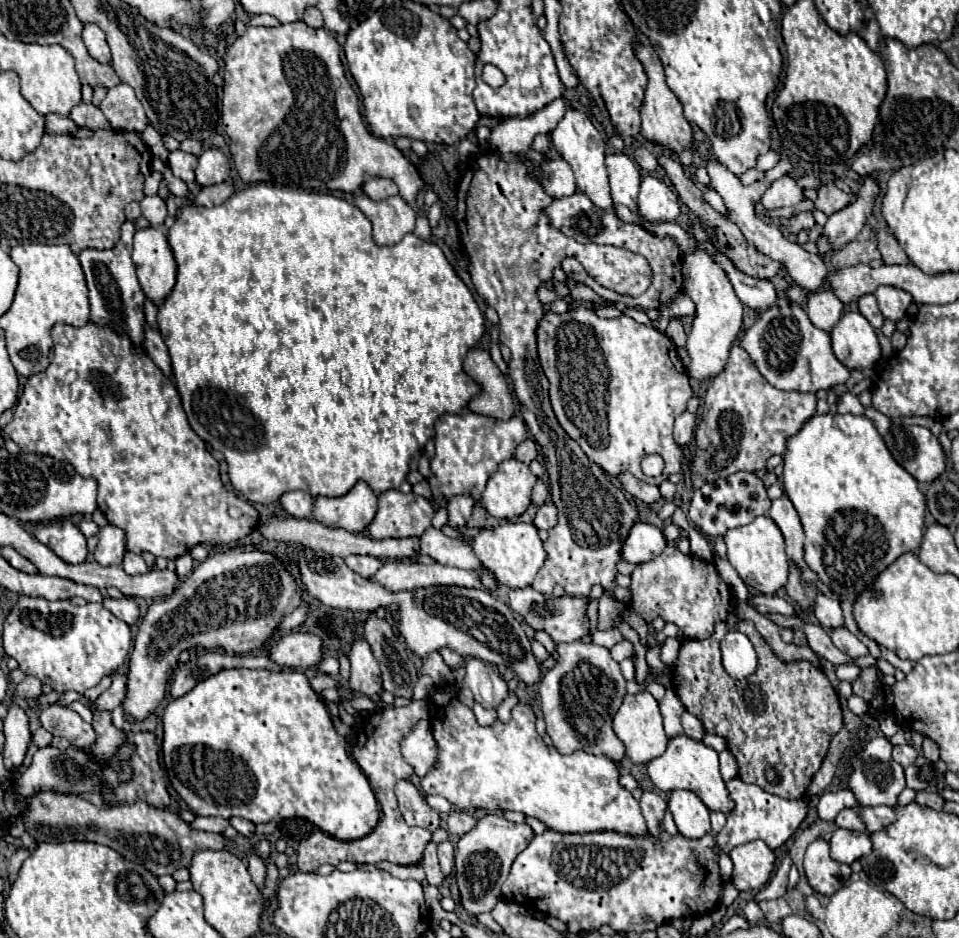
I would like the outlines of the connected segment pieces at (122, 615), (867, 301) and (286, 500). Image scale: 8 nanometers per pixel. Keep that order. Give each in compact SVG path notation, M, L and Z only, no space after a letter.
M127 596L117 598L117 600L113 600L113 598L105 598L103 606L105 606L109 612L113 612L119 620L127 622L129 626L133 626L133 624L139 622L141 610L139 610L139 604L137 604L133 598L127 598Z
M865 294L865 296L861 296L859 298L859 312L869 320L869 324L873 326L873 328L881 328L883 326L883 322L885 322L885 318L883 318L883 314L881 314L881 310L879 310L879 306L877 306L877 298L873 296L873 294Z
M297 490L297 492L283 494L283 498L279 502L281 502L283 510L289 512L291 516L295 516L295 518L311 518L315 498L311 494L307 494L307 492Z

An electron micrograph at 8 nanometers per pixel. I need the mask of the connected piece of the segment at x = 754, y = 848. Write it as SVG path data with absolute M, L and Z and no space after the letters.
M751 840L735 846L729 852L729 858L733 862L731 882L741 892L761 888L769 880L775 864L775 854L763 840Z

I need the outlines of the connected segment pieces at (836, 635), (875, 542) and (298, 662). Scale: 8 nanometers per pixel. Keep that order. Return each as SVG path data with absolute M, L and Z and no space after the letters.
M847 628L831 630L831 640L833 640L833 644L835 644L841 652L849 654L851 658L861 658L861 656L867 656L867 654L869 654L867 646L865 646L853 632L849 632Z
M813 414L797 434L793 434L791 438L787 438L787 450L783 454L783 492L787 494L787 498L793 502L795 510L799 512L801 524L805 528L805 562L807 566L819 574L819 578L837 594L849 598L851 602L855 602L855 598L865 590L865 584L869 584L871 580L875 580L875 576L879 572L883 572L891 562L895 562L901 554L905 552L917 552L919 542L923 540L923 530L925 530L925 494L919 490L917 480L905 470L901 468L891 452L887 450L881 434L877 432L875 424L865 418L865 416L855 416L855 414Z
M295 632L269 646L269 658L285 668L309 668L321 660L321 640L307 632Z

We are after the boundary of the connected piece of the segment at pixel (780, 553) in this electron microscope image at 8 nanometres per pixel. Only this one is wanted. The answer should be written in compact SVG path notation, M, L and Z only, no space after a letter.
M759 516L747 526L727 530L725 534L727 556L741 580L761 594L775 594L785 586L789 574L789 560L785 556L785 540L779 526L769 516Z

